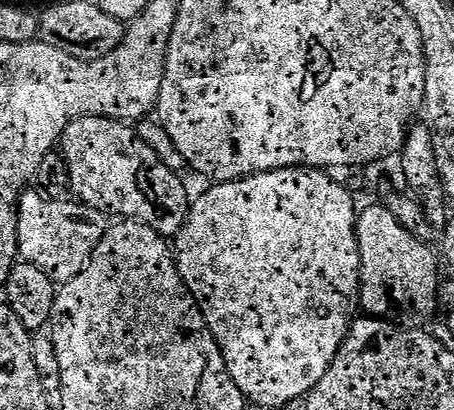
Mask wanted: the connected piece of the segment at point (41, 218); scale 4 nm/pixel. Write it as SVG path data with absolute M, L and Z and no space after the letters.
M33 192L22 193L17 204L18 254L26 264L39 267L54 284L66 285L89 266L108 229L108 216L76 199L54 199L44 192Z

